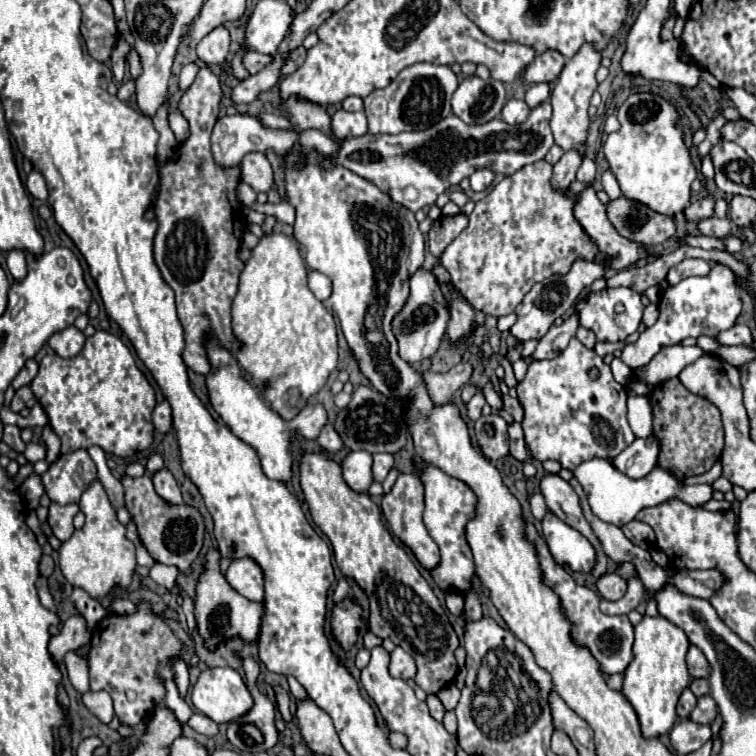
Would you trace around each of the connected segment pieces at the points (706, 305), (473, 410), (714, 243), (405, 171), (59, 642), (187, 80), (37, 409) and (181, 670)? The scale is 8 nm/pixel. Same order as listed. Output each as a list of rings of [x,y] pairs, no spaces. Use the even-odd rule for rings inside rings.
[[[716,263],[708,275],[704,277],[688,277],[680,281],[674,287],[666,287],[660,297],[660,317],[658,321],[648,327],[644,333],[640,333],[636,343],[628,343],[622,351],[622,361],[632,369],[646,367],[652,357],[668,345],[678,345],[686,337],[700,337],[710,335],[716,337],[716,333],[730,329],[738,315],[742,313],[742,301],[738,295],[738,283],[736,275],[730,267]]]
[[[476,391],[474,397],[468,401],[468,415],[470,419],[478,419],[482,415],[482,407],[486,405],[486,399],[484,399],[484,393],[482,391]]]
[[[686,235],[686,239],[684,239],[688,245],[692,245],[692,247],[702,247],[702,249],[724,249],[726,251],[726,245],[724,245],[724,241],[722,239],[718,239],[718,237],[706,237],[706,235],[698,235],[698,237],[692,237],[692,235]]]
[[[544,101],[536,109],[532,109],[530,117],[522,125],[508,125],[502,119],[492,119],[490,123],[484,125],[468,125],[456,115],[448,115],[446,119],[438,121],[436,125],[424,129],[424,131],[408,131],[408,133],[398,133],[398,135],[372,135],[366,133],[362,137],[352,137],[346,139],[340,147],[340,155],[336,157],[336,163],[354,171],[356,175],[368,179],[374,183],[382,193],[390,195],[390,199],[410,211],[418,211],[424,207],[434,207],[436,197],[442,191],[448,191],[452,185],[458,185],[464,177],[470,177],[474,169],[492,169],[494,173],[502,175],[512,175],[524,165],[536,163],[544,159],[548,149],[554,145],[552,133],[550,133],[550,101]]]
[[[72,615],[64,621],[60,635],[56,635],[56,639],[50,639],[48,649],[52,657],[58,663],[62,663],[62,657],[66,651],[76,651],[88,643],[90,643],[90,629],[88,629],[86,619],[82,615]]]
[[[186,63],[182,67],[182,71],[180,71],[180,85],[178,85],[180,91],[186,91],[192,85],[196,73],[198,73],[198,65],[196,63]]]
[[[36,403],[32,409],[30,409],[30,415],[28,417],[18,417],[18,427],[24,429],[24,427],[44,427],[48,423],[48,417],[44,413],[44,409]]]
[[[176,661],[174,665],[174,673],[176,673],[176,685],[178,685],[178,691],[184,695],[188,691],[188,667],[184,661]]]

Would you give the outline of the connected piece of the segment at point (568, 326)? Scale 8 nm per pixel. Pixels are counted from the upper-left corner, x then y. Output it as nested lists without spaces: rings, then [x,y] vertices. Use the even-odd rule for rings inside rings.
[[[572,315],[568,321],[564,321],[560,327],[552,327],[538,343],[536,351],[532,353],[532,359],[534,361],[542,361],[542,359],[554,359],[558,357],[568,341],[576,335],[576,329],[578,329],[578,321],[576,321],[576,315]]]

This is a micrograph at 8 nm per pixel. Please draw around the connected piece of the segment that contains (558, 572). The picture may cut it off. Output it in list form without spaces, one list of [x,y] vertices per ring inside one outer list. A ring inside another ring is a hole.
[[[526,523],[526,533],[528,533],[528,539],[536,545],[538,549],[538,559],[540,559],[540,567],[542,567],[542,573],[544,573],[544,583],[548,587],[554,589],[554,593],[560,597],[562,601],[562,607],[564,607],[564,613],[566,617],[570,619],[570,623],[574,625],[572,627],[572,637],[578,641],[578,645],[584,645],[592,651],[592,655],[598,659],[600,663],[600,669],[602,673],[608,673],[608,675],[614,675],[614,673],[624,673],[624,669],[630,665],[632,661],[632,645],[634,645],[634,627],[632,623],[628,621],[626,615],[604,615],[600,609],[598,609],[598,603],[600,603],[600,595],[594,593],[592,589],[588,587],[582,587],[582,585],[576,585],[576,581],[570,577],[570,573],[558,565],[546,543],[540,539],[540,535],[536,533],[534,525]]]

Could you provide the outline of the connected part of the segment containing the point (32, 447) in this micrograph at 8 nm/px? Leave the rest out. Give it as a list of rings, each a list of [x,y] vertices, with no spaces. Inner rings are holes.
[[[28,443],[24,455],[26,455],[26,459],[28,459],[30,463],[36,463],[36,461],[44,459],[44,447],[40,447],[40,445],[36,445],[36,443]]]

